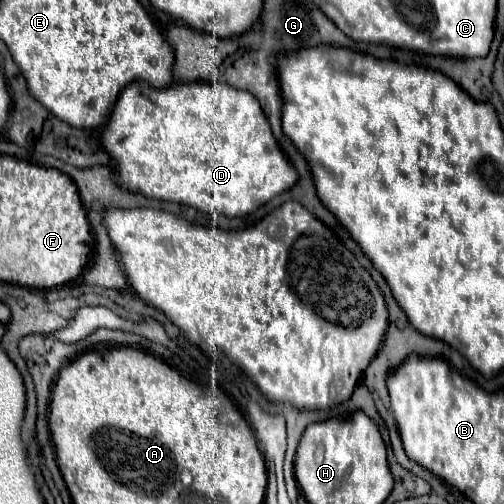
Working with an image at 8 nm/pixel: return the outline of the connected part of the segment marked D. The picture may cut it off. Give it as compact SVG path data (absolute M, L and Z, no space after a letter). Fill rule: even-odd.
M131 82L117 98L109 122L101 132L101 142L115 162L121 186L149 198L185 204L209 215L251 214L273 196L289 190L299 178L293 164L277 146L257 98L221 82L189 82L157 90L145 82Z

